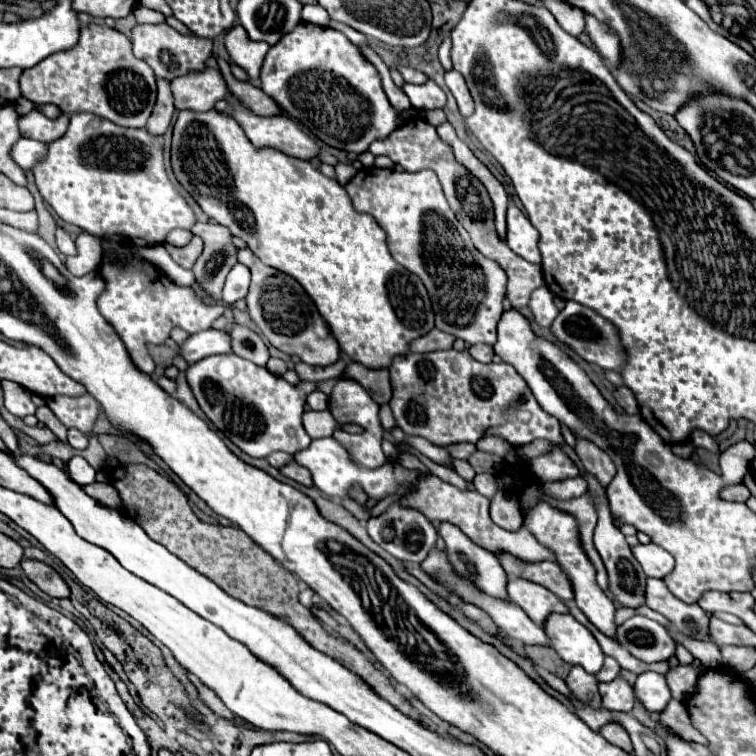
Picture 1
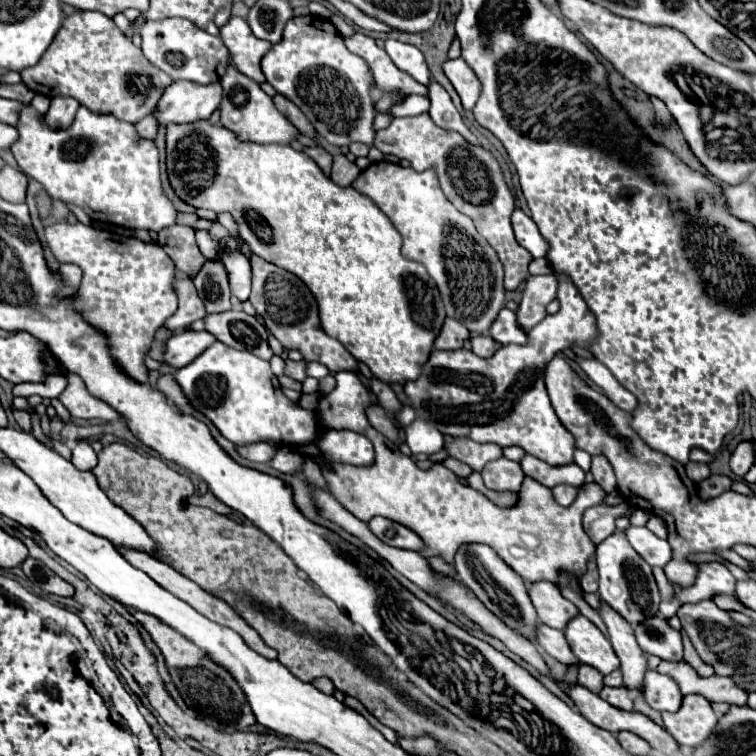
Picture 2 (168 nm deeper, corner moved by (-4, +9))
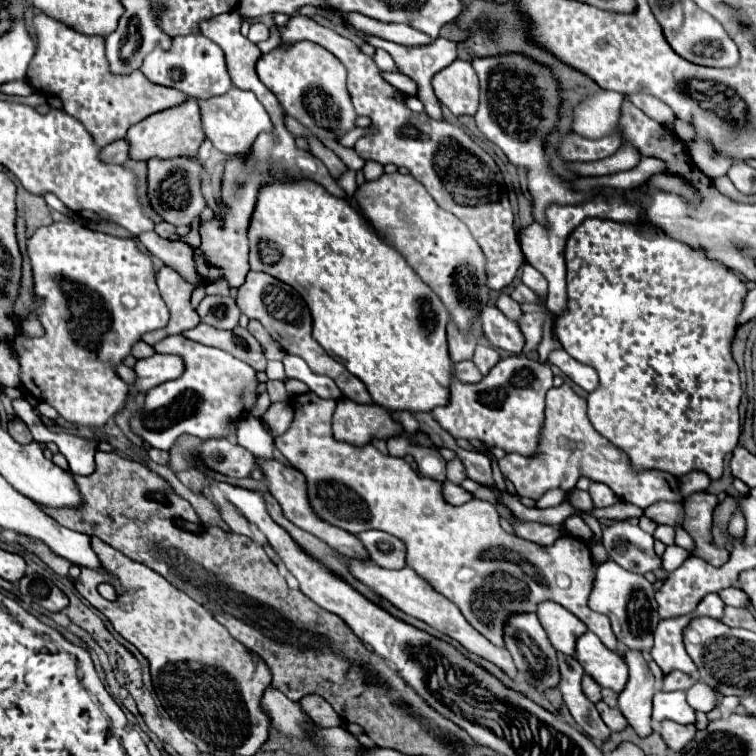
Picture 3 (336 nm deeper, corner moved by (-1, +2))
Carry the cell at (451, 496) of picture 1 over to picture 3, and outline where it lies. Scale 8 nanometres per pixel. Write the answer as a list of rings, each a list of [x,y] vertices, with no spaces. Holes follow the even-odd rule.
[[[307,391],[303,395],[291,397],[289,405],[293,409],[293,423],[283,435],[275,437],[275,447],[291,463],[291,467],[299,469],[305,475],[307,497],[317,517],[353,535],[367,529],[379,529],[401,539],[407,545],[407,565],[415,569],[417,575],[425,579],[437,593],[451,599],[459,607],[463,617],[497,647],[505,645],[503,627],[511,613],[535,613],[541,601],[555,601],[571,611],[575,617],[579,617],[589,627],[589,631],[593,631],[601,639],[601,643],[607,645],[607,649],[617,649],[617,639],[613,637],[609,619],[587,607],[587,597],[593,589],[595,571],[591,551],[585,541],[563,535],[551,547],[541,547],[537,543],[511,535],[501,527],[497,509],[489,501],[473,499],[465,505],[453,507],[443,499],[441,485],[437,481],[419,477],[403,459],[383,455],[373,445],[353,447],[335,441],[331,435],[335,401],[321,399],[313,391]]]

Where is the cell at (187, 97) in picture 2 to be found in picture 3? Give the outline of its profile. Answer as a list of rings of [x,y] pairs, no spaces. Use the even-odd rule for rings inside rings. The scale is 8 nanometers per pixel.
[[[195,99],[185,101],[179,107],[167,109],[163,113],[155,113],[137,125],[133,125],[125,141],[129,141],[129,159],[133,161],[149,161],[153,157],[157,159],[173,159],[173,157],[197,157],[197,149],[203,143],[205,133],[201,127],[201,115],[199,105]]]

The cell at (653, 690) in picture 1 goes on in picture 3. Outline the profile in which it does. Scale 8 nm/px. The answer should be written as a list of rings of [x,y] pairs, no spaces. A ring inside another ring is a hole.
[[[657,691],[653,697],[653,721],[659,723],[663,719],[677,721],[681,725],[695,723],[695,711],[689,707],[685,699],[685,691],[663,693]]]

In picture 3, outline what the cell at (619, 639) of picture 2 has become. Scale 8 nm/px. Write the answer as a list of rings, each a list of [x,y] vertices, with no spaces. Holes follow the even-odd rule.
[[[627,649],[625,663],[629,667],[629,683],[619,695],[619,711],[639,737],[649,737],[653,733],[651,699],[655,693],[655,679],[639,651]]]

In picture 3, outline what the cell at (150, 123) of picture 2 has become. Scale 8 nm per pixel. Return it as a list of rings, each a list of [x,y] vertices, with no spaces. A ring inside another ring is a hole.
[[[119,139],[115,143],[109,143],[107,147],[101,149],[99,157],[101,161],[105,163],[117,163],[117,165],[123,165],[127,161],[127,153],[129,153],[129,145],[125,139]]]

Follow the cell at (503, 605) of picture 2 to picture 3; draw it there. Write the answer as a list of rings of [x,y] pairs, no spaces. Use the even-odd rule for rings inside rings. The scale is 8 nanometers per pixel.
[[[523,613],[523,615],[513,615],[505,627],[505,647],[509,649],[521,681],[529,681],[539,693],[545,693],[551,687],[559,685],[561,673],[557,665],[557,651],[551,645],[545,629],[541,627],[539,619],[535,613]]]

